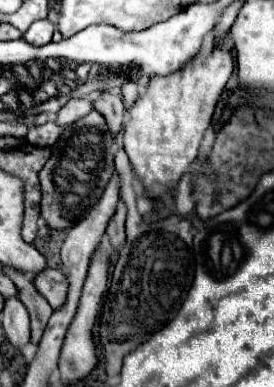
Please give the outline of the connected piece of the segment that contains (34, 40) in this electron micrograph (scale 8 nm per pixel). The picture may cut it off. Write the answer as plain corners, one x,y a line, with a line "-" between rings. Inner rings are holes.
42,19
30,25
30,29
24,33
24,39
34,47
42,47
52,41
52,33
54,33
54,25
48,19

